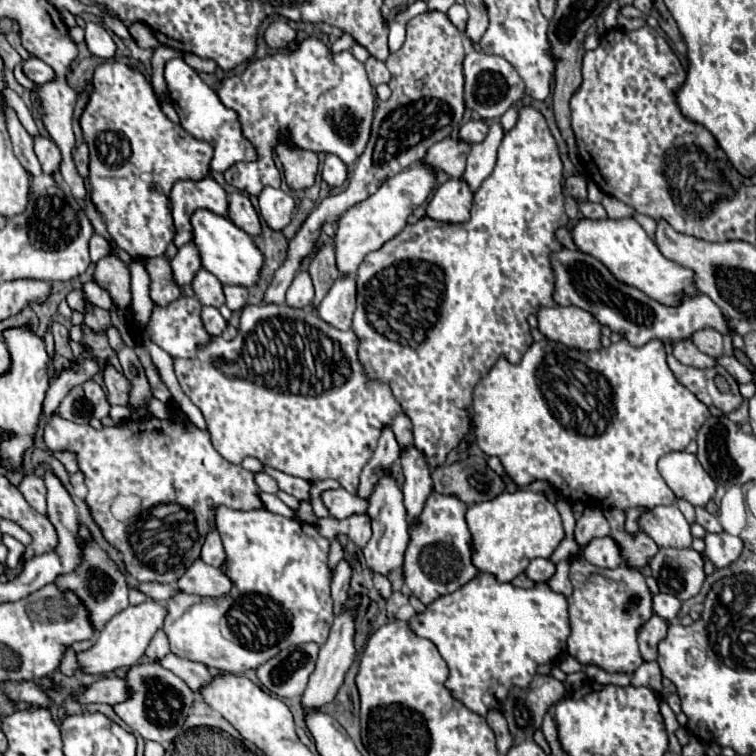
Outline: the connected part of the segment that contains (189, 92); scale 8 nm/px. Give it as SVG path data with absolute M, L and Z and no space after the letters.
M184 59L166 61L164 77L166 77L166 83L168 83L172 105L174 105L176 113L178 113L178 117L180 117L180 125L192 137L202 139L202 141L206 141L206 143L210 143L214 147L214 157L210 161L210 169L212 171L224 173L228 167L232 167L238 161L254 161L256 159L256 151L252 149L250 141L244 139L244 135L240 131L240 123L238 123L236 113L226 109L220 103L220 99L214 93L214 89L210 89L198 77L198 73L184 63Z

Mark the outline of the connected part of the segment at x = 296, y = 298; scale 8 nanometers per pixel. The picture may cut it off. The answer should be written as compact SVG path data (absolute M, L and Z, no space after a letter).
M300 271L288 293L286 293L286 303L292 307L306 307L314 299L314 287L312 287L312 277L308 271Z

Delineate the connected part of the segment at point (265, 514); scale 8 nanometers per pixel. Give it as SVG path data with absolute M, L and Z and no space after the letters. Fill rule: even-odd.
M218 507L216 531L220 533L226 551L226 563L222 563L220 569L232 581L232 589L228 595L218 599L204 599L178 591L178 595L168 601L168 615L162 627L170 639L170 651L190 661L200 661L206 667L242 675L248 669L260 667L288 645L312 641L324 645L334 623L334 605L330 595L334 575L328 565L330 541L322 537L316 527L312 527L312 537L308 537L298 519L286 519L262 507L250 511ZM222 621L228 625L230 633L224 633Z

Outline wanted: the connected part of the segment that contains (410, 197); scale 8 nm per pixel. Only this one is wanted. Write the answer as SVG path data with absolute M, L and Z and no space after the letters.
M418 161L416 165L408 167L406 171L400 171L398 175L382 183L382 187L374 195L350 207L338 221L338 231L334 239L336 241L336 267L342 273L356 271L362 259L370 251L380 249L388 239L392 239L398 231L402 231L408 215L428 199L434 185L436 185L434 167L430 167L424 161Z

